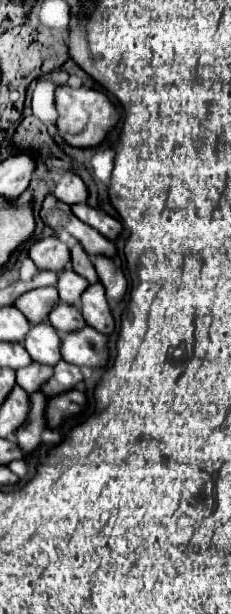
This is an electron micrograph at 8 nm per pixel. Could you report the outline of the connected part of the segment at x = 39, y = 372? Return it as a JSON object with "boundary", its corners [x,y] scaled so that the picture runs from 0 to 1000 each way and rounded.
{"boundary":[[[139,590],[121,599],[78,599],[69,603],[69,622],[130,642],[156,638],[173,632],[173,625],[190,619],[208,619],[225,612],[225,599],[208,599],[199,593],[156,593]]]}

